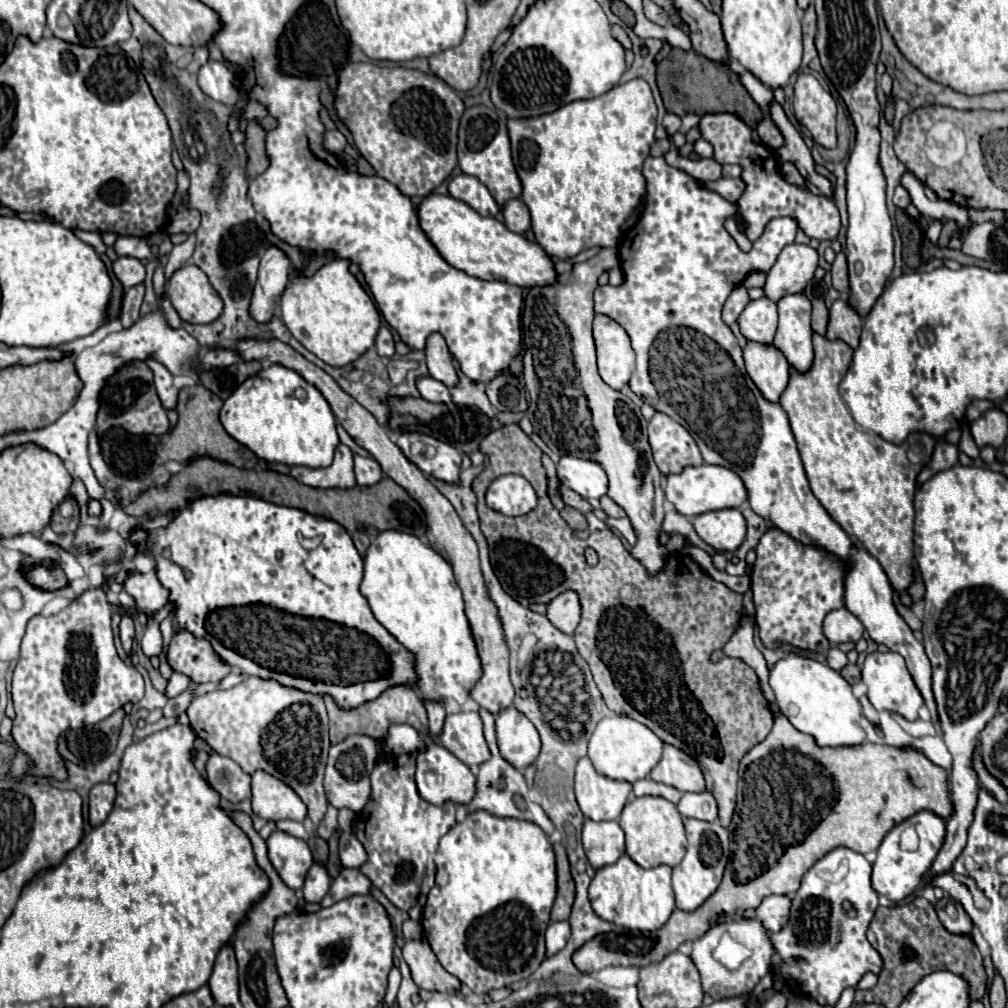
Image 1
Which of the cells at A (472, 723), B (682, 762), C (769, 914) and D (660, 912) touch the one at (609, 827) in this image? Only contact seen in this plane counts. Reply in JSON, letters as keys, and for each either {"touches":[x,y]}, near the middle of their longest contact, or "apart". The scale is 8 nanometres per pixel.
{"A":"apart","B":"apart","C":"apart","D":{"touches":[611,863]}}

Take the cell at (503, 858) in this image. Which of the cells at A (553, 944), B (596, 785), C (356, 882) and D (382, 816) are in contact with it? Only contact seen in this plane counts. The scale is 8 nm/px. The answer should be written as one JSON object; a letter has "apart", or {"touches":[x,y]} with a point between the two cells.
{"A":{"touches":[544,939]},"B":"apart","C":"apart","D":{"touches":[438,844]}}

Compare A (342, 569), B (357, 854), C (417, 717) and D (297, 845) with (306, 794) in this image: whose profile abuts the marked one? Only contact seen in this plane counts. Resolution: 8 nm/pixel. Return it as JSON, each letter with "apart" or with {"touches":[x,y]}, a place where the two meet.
{"A":{"touches":[283,685]},"B":"apart","C":{"touches":[327,720]},"D":"apart"}

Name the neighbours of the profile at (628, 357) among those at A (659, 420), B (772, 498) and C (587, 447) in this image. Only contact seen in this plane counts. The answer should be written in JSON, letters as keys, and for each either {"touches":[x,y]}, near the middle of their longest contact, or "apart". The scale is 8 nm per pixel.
{"A":"apart","B":{"touches":[628,337]},"C":{"touches":[596,360]}}

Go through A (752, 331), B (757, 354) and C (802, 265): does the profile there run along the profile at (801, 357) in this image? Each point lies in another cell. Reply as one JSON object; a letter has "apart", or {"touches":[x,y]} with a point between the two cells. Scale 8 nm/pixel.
{"A":{"touches":[777,322]},"B":{"touches":[782,353]},"C":{"touches":[789,294]}}

